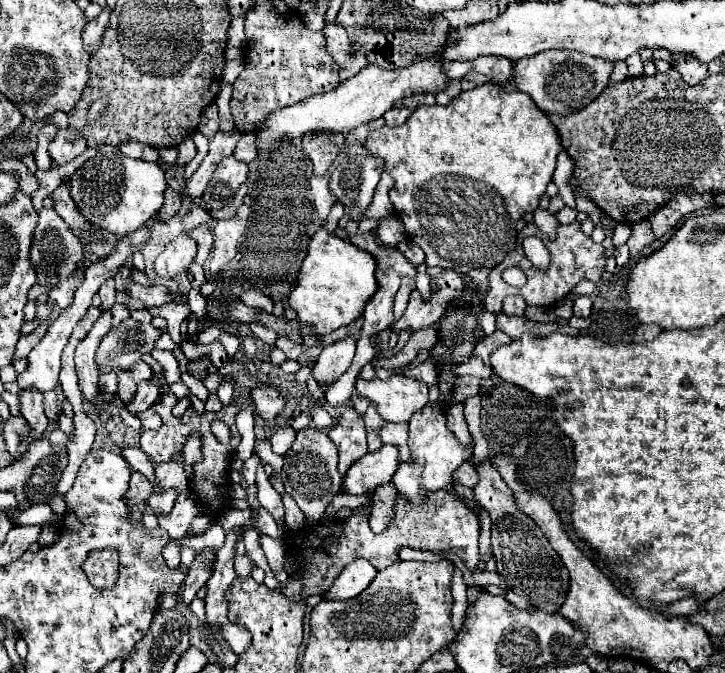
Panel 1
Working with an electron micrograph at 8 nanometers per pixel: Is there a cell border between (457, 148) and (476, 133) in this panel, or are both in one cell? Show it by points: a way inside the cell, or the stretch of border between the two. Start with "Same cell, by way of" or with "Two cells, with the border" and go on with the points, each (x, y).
Same cell, by way of (466, 133)

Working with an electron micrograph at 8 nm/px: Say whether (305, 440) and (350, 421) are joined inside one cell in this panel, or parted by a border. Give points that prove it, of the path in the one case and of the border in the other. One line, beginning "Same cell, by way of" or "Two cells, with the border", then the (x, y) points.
Two cells, with the border (326, 430), (328, 437), (330, 437), (330, 439), (334, 442), (334, 445), (336, 445), (337, 447), (338, 471), (339, 474), (343, 476)

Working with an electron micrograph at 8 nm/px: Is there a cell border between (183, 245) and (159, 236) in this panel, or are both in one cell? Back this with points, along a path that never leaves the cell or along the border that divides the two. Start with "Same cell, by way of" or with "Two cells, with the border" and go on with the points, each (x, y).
Two cells, with the border (156, 272), (156, 259), (162, 254), (166, 245), (174, 237), (186, 233)

